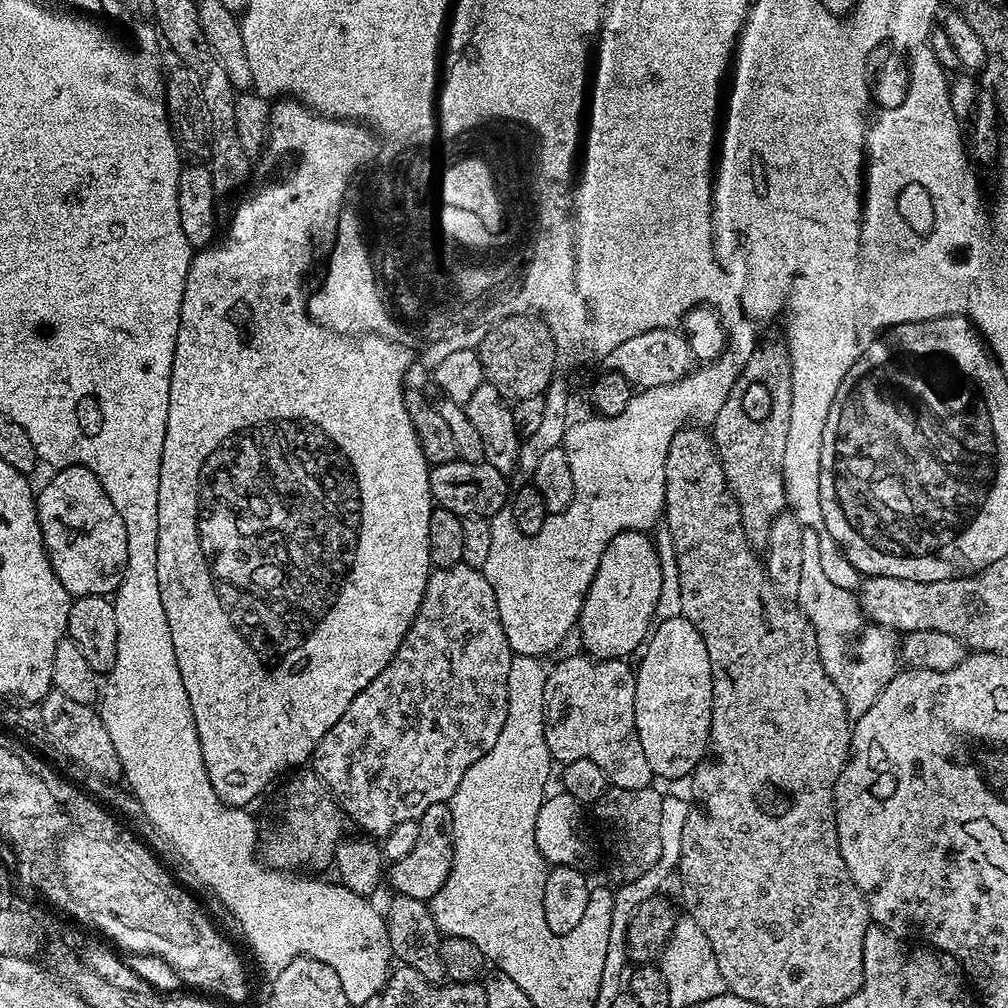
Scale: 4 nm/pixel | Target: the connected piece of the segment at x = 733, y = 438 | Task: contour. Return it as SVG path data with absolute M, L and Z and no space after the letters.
M779 339L767 340L757 344L752 351L742 374L734 382L722 410L718 410L718 418L714 418L714 422L710 425L712 443L716 446L722 474L726 474L728 488L732 492L732 497L738 502L746 538L757 550L767 549L770 526L774 526L774 518L786 508L784 459L786 438L790 434L790 402L792 401L792 363L788 346Z

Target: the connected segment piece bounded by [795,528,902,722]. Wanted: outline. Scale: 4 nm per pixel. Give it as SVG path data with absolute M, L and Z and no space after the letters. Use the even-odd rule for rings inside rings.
M806 528L802 534L802 579L798 586L798 598L795 603L799 605L804 617L814 626L814 634L818 638L818 658L822 658L822 670L838 686L838 694L842 694L842 702L846 702L848 719L855 721L878 702L878 694L886 690L886 686L895 678L901 667L900 640L897 633L890 628L884 628L881 624L874 624L865 616L860 608L859 599L852 592L842 590L842 586L834 586L830 578L822 570L822 554L818 550L818 534L814 530Z

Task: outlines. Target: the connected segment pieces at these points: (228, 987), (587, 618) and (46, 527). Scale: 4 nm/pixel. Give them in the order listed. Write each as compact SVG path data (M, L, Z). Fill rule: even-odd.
M210 920L205 924L192 924L192 926L200 934L200 938L198 938L200 952L196 954L196 950L192 948L194 942L190 942L190 940L188 940L188 948L182 948L182 950L172 950L172 948L166 948L164 942L162 944L154 942L160 952L168 954L163 963L178 972L186 983L193 984L196 987L193 989L199 990L204 994L211 994L221 1001L224 999L229 1000L232 1004L242 1003L248 996L248 976L244 973L244 964L240 961L240 956L236 953L235 946L230 941L224 940L228 939L225 933Z
M623 532L608 543L602 554L578 621L583 651L593 660L631 657L631 652L635 653L650 635L654 624L652 615L664 588L664 568L650 537L648 532Z
M86 466L59 469L41 492L35 493L36 517L48 560L69 596L108 596L115 593L126 566L126 526L114 510L110 494Z

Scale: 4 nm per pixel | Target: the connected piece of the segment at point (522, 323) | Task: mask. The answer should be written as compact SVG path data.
M525 314L499 322L490 330L486 338L483 338L479 344L478 351L485 381L492 384L494 390L498 390L498 394L502 394L502 398L509 402L515 402L522 398L544 396L552 380L557 375L556 343L550 334L550 326L546 326L544 317L539 314Z

